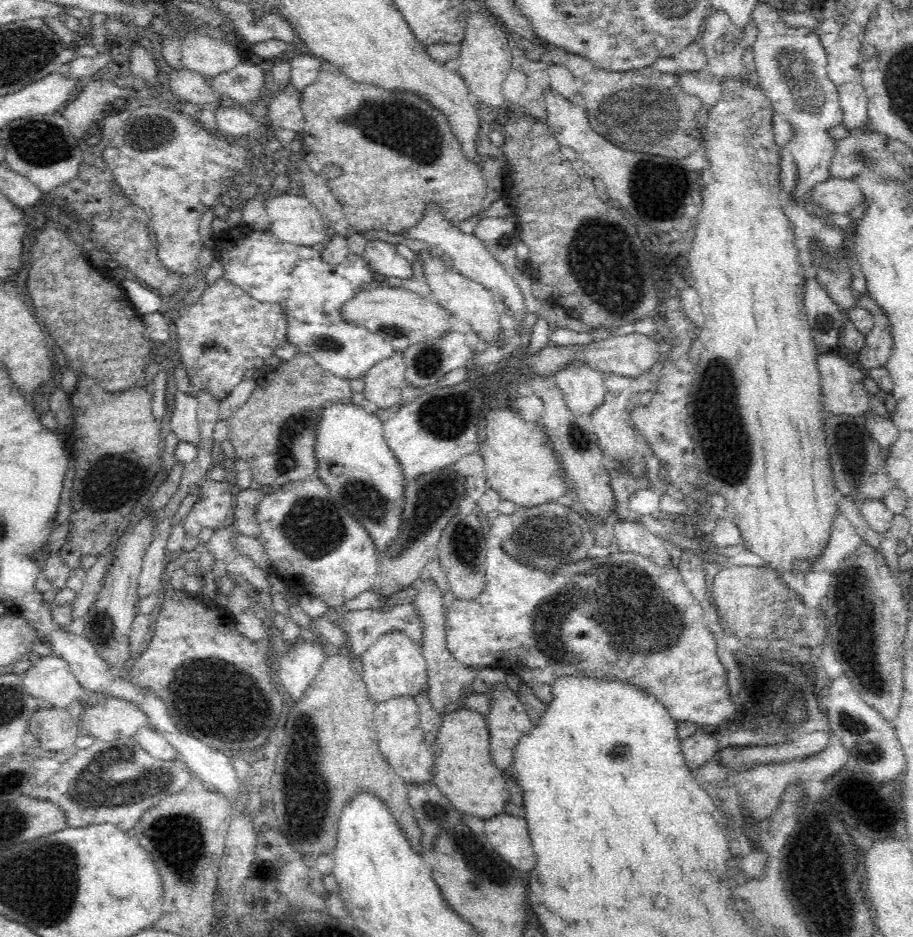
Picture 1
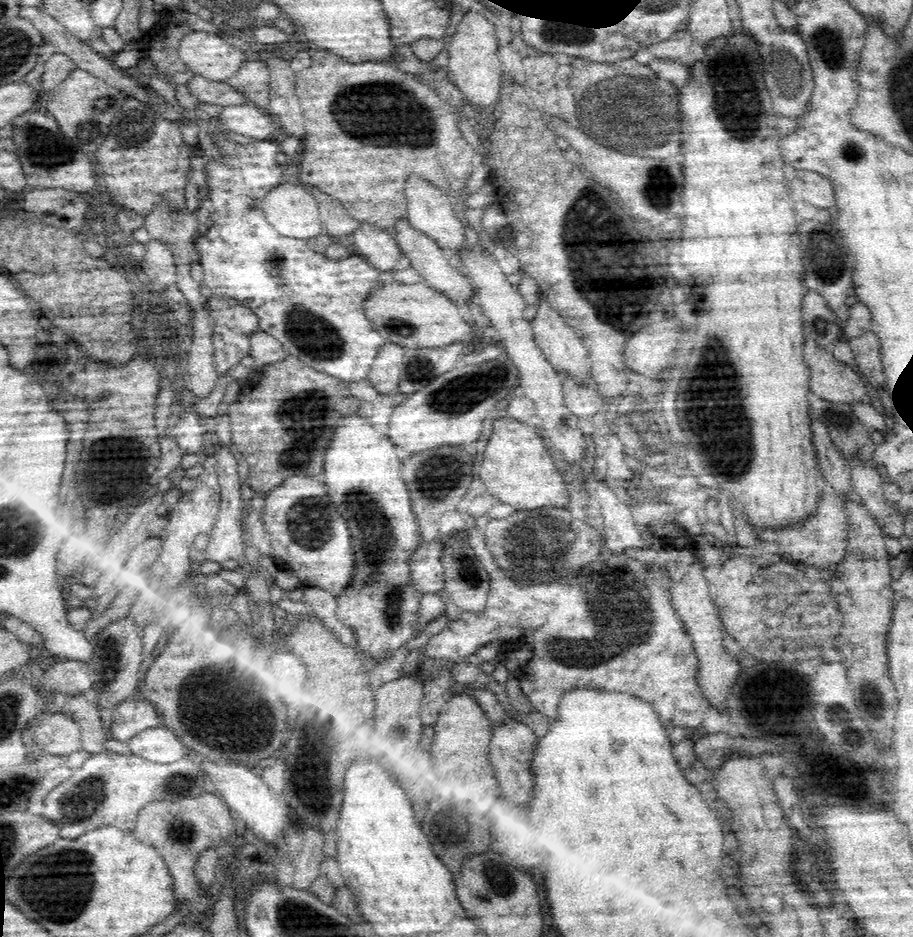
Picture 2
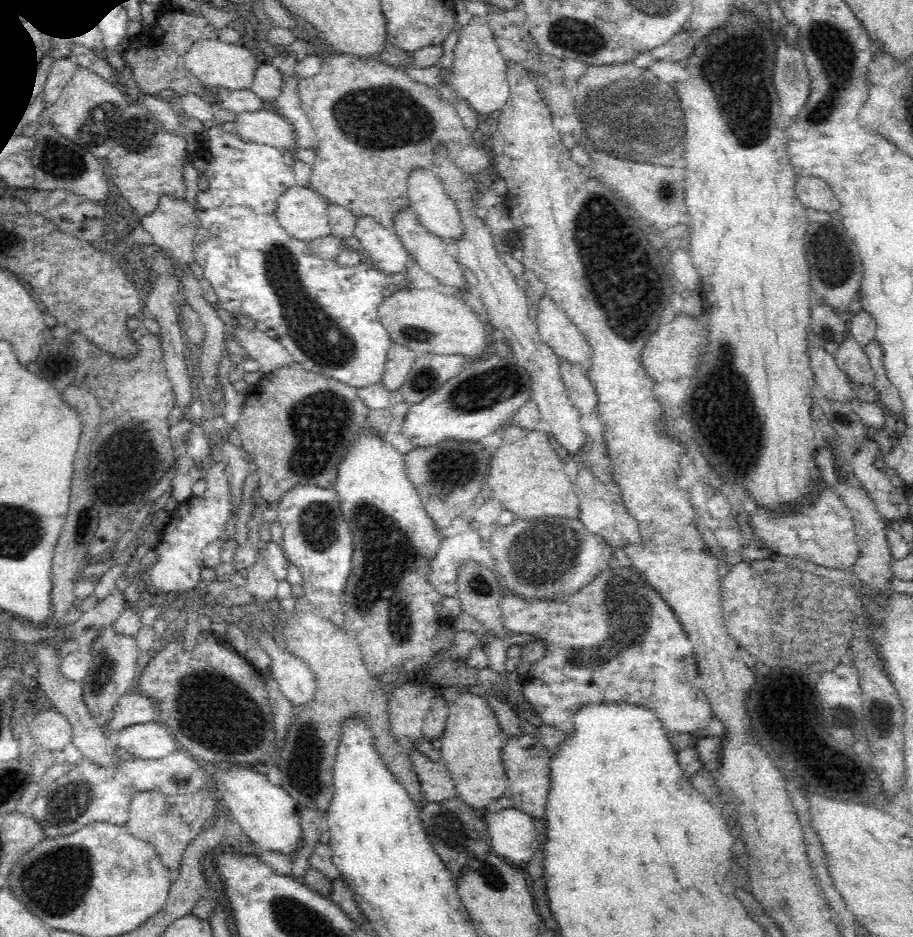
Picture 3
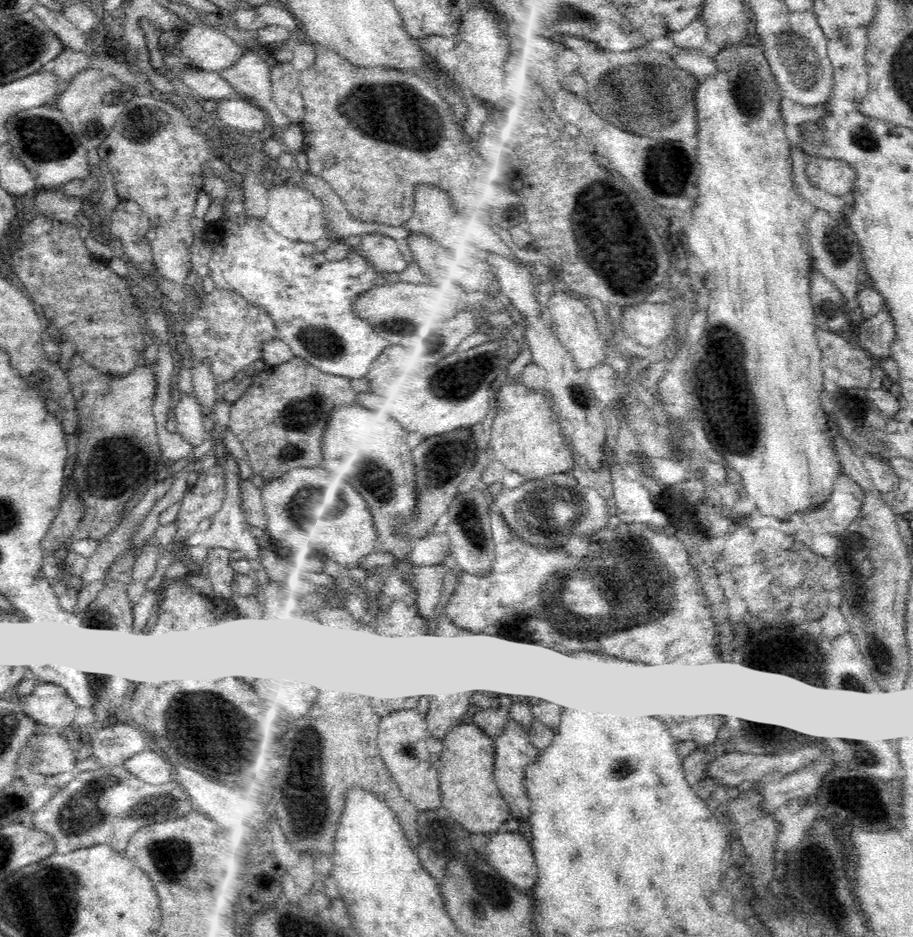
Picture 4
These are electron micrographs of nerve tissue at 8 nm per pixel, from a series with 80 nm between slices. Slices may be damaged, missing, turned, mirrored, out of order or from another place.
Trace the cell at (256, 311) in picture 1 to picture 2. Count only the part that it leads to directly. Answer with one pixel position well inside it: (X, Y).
(232, 324)

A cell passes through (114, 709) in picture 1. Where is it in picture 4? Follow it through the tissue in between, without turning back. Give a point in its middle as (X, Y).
(121, 741)

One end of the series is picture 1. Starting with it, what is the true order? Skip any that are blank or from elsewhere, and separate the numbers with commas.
1, 4, 2, 3

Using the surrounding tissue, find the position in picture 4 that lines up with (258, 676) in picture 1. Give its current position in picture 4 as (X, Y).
(256, 710)

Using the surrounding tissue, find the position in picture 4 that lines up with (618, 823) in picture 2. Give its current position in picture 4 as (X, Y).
(626, 844)

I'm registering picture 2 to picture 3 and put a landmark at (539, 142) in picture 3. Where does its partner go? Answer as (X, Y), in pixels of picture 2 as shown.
(532, 138)

